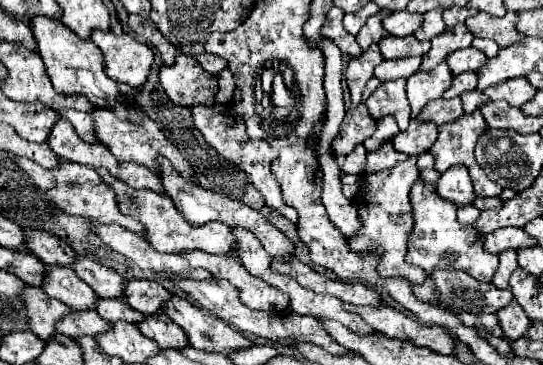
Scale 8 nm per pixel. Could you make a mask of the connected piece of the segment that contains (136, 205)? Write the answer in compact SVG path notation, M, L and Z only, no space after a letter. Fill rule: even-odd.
M98 168L96 170L100 174L100 178L104 178L104 182L108 182L110 186L114 186L116 190L116 202L120 206L122 214L134 216L138 222L144 222L144 230L148 230L146 240L160 252L170 252L170 254L178 254L182 250L204 250L208 254L228 254L234 256L234 236L230 234L230 226L222 224L222 222L208 222L204 226L192 226L190 222L186 222L174 202L168 198L168 194L156 194L154 190L142 188L142 190L134 190L128 188L124 182L116 180L108 170Z

